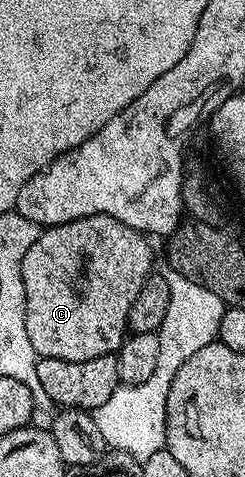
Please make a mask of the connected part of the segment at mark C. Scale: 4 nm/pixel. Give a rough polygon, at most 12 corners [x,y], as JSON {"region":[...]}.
{"region":[[107,214],[23,260],[39,358],[117,355],[151,239]]}

